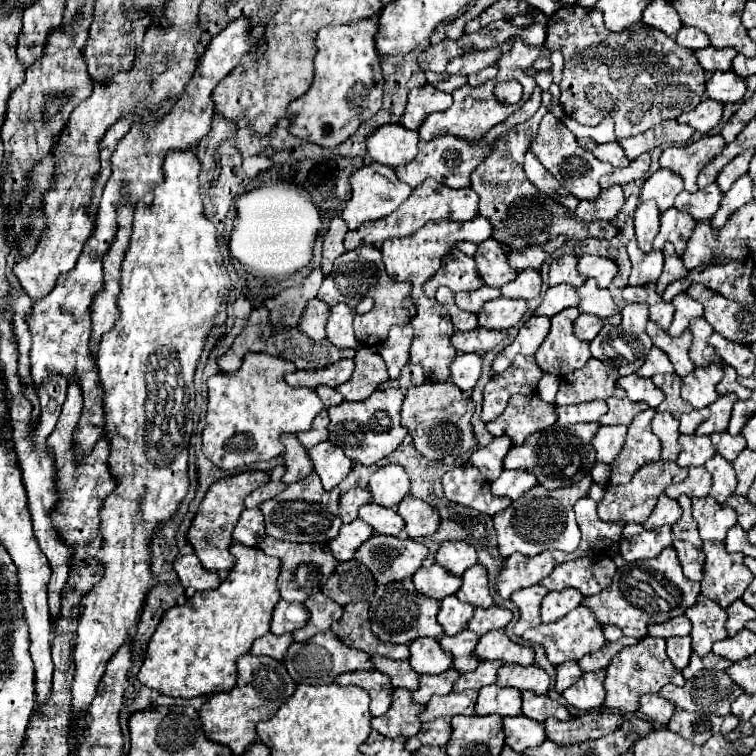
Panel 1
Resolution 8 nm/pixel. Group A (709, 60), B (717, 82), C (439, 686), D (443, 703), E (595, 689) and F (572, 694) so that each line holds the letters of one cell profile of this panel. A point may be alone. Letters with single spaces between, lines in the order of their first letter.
A
B
C
D
E F

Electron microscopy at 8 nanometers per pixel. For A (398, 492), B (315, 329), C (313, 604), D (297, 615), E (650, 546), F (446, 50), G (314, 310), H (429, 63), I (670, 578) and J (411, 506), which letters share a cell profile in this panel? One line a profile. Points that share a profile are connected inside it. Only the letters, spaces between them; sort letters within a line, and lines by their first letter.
A
B G
C
D
E
F H
I
J

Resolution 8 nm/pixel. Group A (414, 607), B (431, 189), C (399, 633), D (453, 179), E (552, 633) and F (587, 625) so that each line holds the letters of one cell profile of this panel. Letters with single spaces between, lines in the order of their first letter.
A C
B
D
E F

